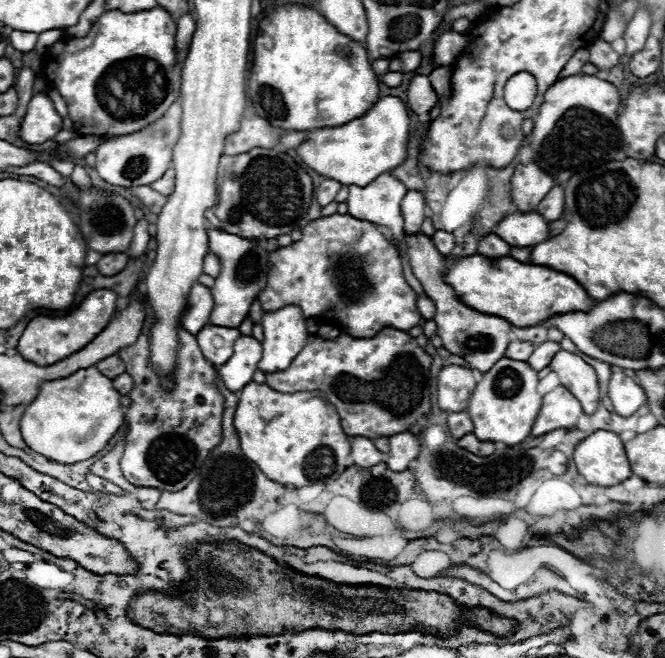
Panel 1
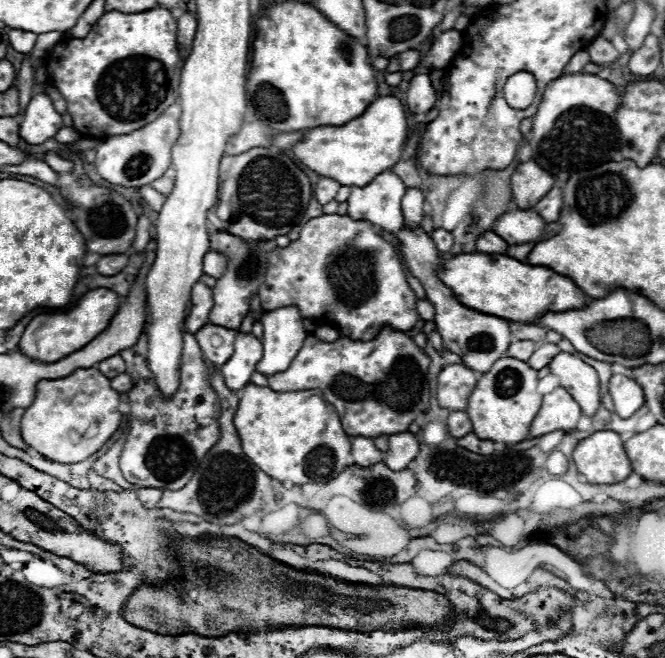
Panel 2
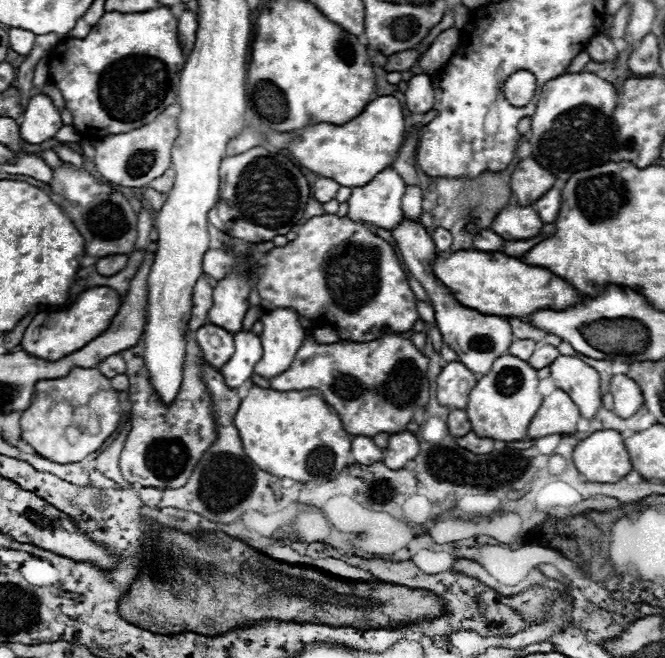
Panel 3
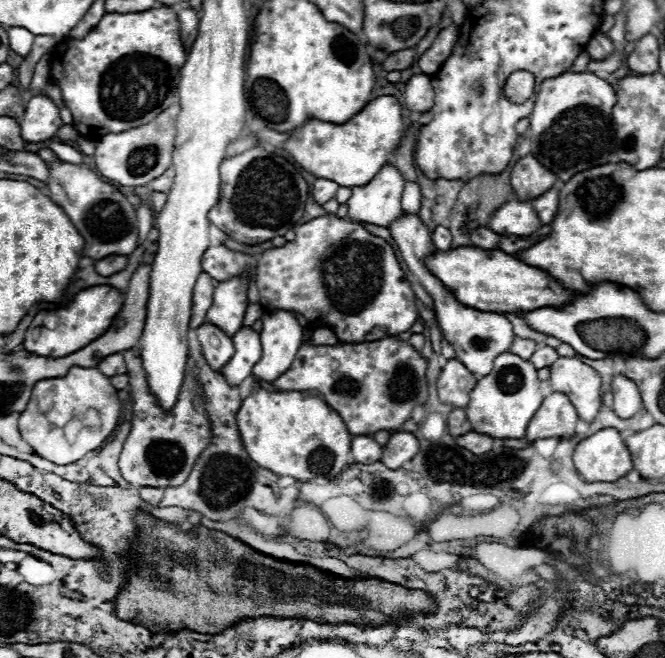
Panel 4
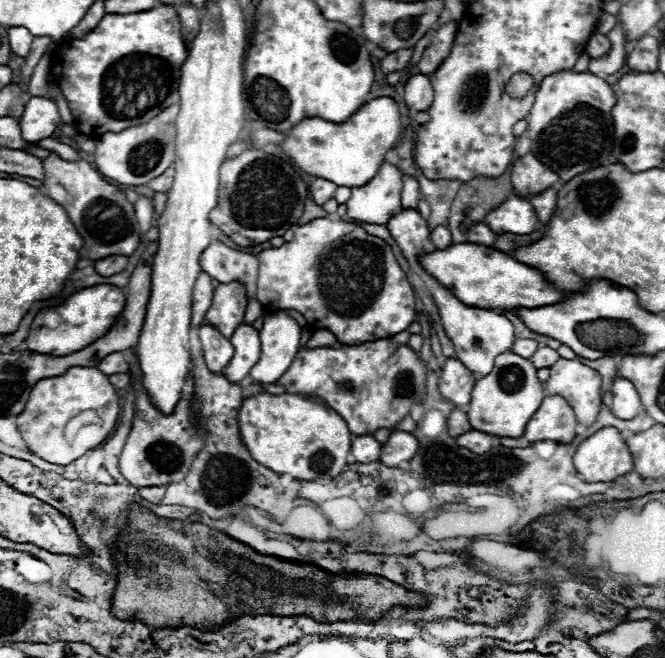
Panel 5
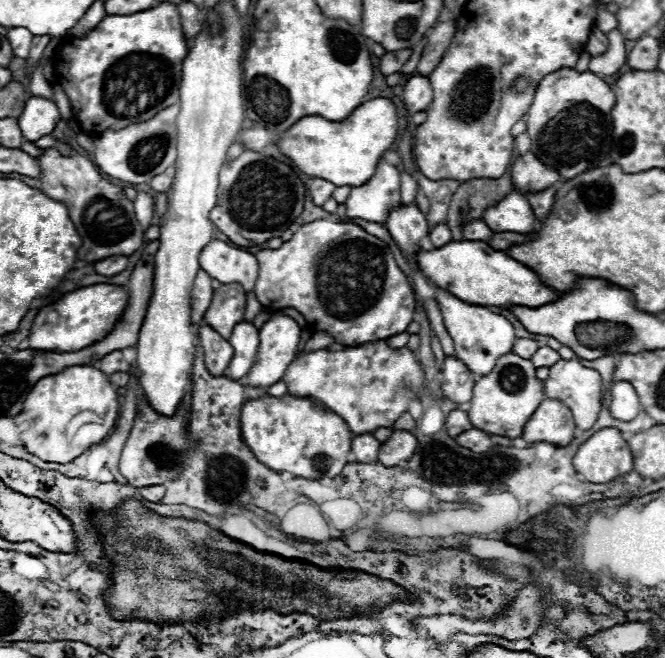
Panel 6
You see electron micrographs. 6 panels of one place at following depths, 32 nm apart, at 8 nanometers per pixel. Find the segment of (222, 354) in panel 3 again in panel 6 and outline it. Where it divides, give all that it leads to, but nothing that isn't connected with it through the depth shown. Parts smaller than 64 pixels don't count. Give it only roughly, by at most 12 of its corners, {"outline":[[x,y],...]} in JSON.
{"outline":[[202,326],[208,372],[224,376],[234,356],[230,342],[210,326]]}

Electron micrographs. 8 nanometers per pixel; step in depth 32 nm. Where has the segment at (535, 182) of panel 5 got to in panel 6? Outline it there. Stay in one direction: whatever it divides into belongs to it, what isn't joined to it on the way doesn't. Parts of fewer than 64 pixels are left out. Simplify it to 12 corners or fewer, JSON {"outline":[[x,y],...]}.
{"outline":[[532,152],[512,164],[520,192],[540,192],[560,174],[544,166]]}

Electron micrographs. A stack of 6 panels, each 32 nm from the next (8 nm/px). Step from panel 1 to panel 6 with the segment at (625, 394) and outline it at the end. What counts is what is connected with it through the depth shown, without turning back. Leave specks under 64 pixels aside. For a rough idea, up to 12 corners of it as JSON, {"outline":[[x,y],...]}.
{"outline":[[628,382],[612,384],[612,418],[634,420],[642,406]]}

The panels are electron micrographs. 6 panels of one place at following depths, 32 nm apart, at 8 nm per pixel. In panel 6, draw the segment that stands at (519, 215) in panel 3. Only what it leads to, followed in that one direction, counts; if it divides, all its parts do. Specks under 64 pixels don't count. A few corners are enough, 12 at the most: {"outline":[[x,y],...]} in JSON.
{"outline":[[516,190],[482,220],[494,232],[526,234],[536,226],[528,200]]}

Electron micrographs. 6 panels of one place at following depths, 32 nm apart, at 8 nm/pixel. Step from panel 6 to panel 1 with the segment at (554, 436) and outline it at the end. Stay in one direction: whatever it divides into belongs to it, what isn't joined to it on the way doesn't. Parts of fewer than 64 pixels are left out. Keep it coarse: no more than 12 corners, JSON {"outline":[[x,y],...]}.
{"outline":[[564,386],[544,396],[530,434],[576,428],[580,402]]}

